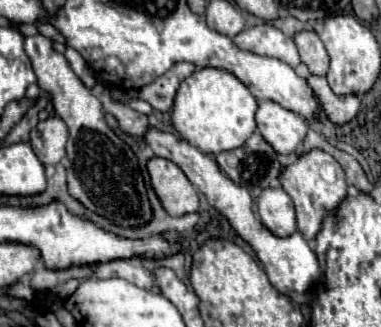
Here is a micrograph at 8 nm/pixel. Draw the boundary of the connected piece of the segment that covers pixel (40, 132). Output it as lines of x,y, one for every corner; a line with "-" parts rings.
51,116
47,120
41,120
31,130
31,146
37,154
37,158
47,164
59,164
59,160
65,156
65,144
67,144
67,126
59,116

